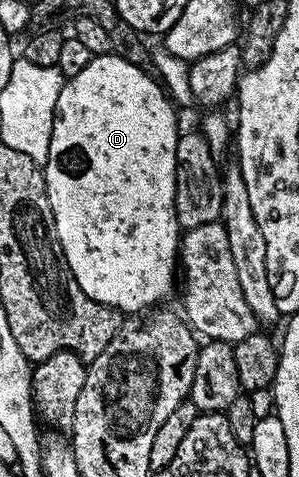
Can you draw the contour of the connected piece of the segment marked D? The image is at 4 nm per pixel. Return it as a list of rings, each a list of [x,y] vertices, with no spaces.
[[[111,52],[93,56],[92,61],[86,63],[86,68],[83,71],[78,71],[78,75],[67,78],[58,95],[56,118],[52,121],[48,162],[42,166],[46,191],[56,224],[56,234],[60,240],[66,263],[70,267],[74,279],[78,279],[78,287],[82,287],[82,291],[86,291],[86,295],[90,295],[90,299],[103,305],[109,305],[112,309],[119,309],[124,315],[135,315],[141,311],[151,310],[164,303],[164,300],[171,295],[172,284],[175,281],[177,284],[178,281],[178,258],[180,257],[180,242],[182,240],[182,230],[176,218],[177,110],[168,93],[162,88],[161,82],[151,72],[149,72],[150,74],[144,72],[148,71]]]

